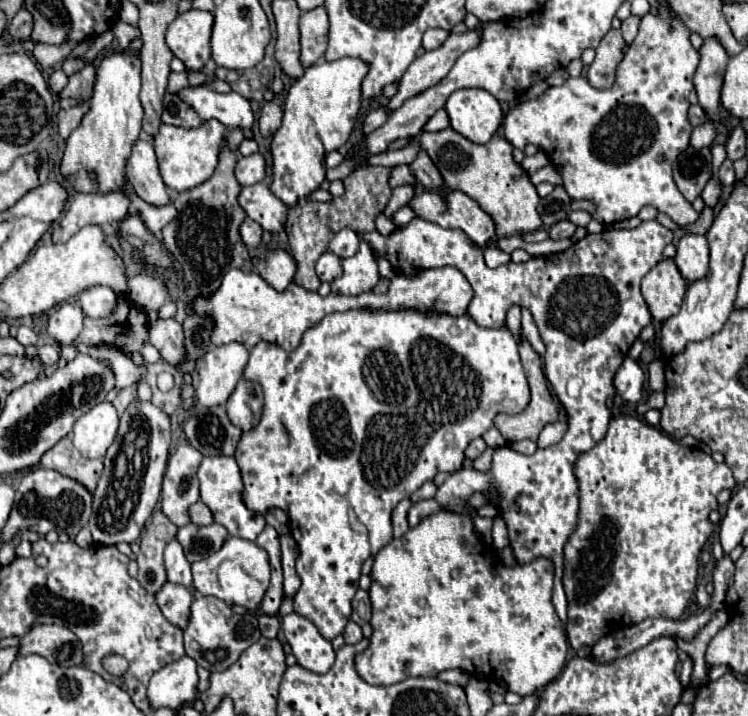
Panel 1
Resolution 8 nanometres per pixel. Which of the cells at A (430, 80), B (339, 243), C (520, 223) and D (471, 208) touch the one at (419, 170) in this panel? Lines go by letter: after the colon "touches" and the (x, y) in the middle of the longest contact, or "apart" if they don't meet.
A: apart
B: apart
C: touches (436, 167)
D: touches (435, 189)

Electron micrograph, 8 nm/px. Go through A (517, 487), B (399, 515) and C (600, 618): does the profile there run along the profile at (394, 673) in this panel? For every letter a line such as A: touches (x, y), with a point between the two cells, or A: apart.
A: touches (552, 583)
B: touches (402, 534)
C: touches (566, 635)

